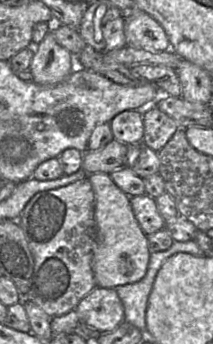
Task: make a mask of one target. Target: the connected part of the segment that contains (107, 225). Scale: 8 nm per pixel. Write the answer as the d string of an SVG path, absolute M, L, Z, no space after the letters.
M110 174L88 176L95 195L96 245L92 269L96 287L116 288L140 281L148 270L150 254L146 234L142 231L130 204L130 197L112 180Z

